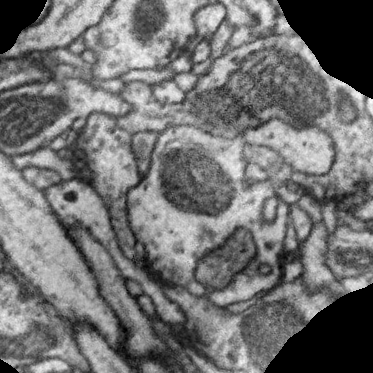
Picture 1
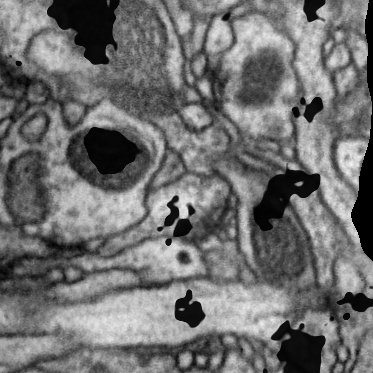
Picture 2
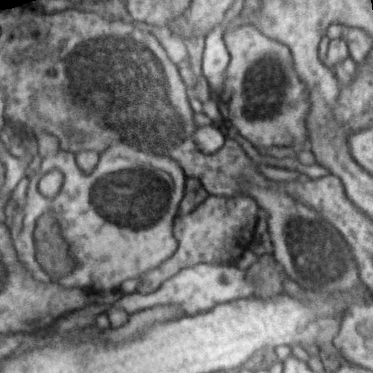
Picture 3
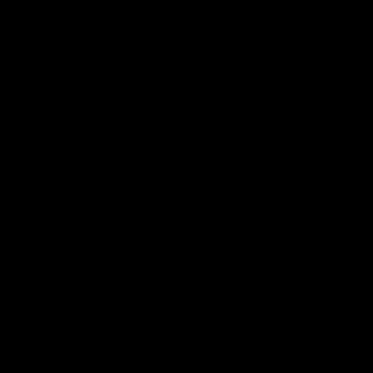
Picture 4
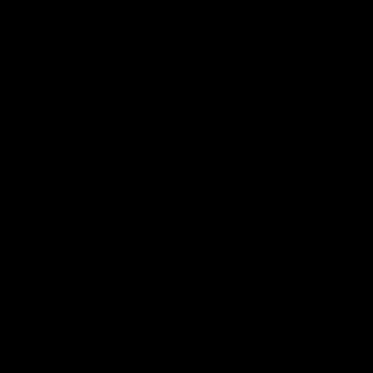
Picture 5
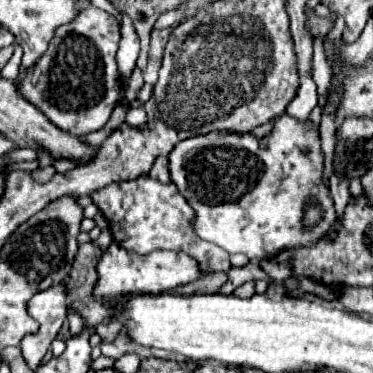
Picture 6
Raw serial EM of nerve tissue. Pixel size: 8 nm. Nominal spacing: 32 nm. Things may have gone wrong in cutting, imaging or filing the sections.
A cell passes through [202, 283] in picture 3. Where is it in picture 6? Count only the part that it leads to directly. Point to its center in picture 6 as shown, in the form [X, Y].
[119, 274]

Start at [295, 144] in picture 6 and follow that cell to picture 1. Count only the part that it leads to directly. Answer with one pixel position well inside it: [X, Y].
[192, 198]

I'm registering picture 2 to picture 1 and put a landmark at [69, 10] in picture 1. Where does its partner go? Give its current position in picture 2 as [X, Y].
[320, 130]

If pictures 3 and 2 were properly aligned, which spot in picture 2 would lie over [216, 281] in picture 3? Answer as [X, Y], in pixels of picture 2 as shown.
[176, 257]

